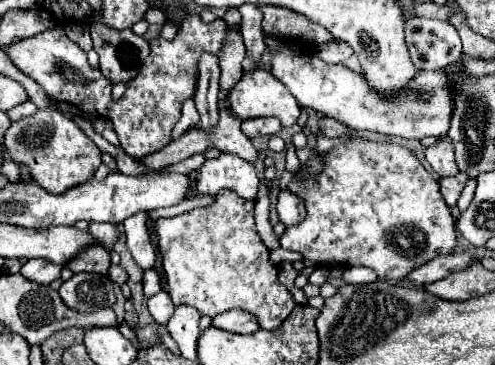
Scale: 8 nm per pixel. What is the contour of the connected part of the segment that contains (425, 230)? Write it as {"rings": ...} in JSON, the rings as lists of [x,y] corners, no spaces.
{"rings":[[[351,136],[353,140],[351,142],[345,142],[345,144],[339,144],[335,146],[331,152],[325,154],[325,168],[319,176],[315,178],[307,178],[307,180],[291,180],[289,184],[289,190],[297,196],[301,196],[305,200],[305,206],[307,206],[307,218],[305,222],[301,222],[299,226],[295,228],[287,228],[285,234],[281,236],[281,248],[285,250],[293,250],[293,252],[301,252],[305,256],[305,260],[309,262],[315,262],[315,264],[325,264],[325,262],[331,262],[335,260],[337,264],[347,264],[347,266],[367,266],[371,270],[377,272],[377,276],[381,280],[403,280],[405,274],[437,256],[447,256],[447,254],[453,254],[455,248],[457,248],[457,234],[455,234],[455,220],[449,212],[449,206],[445,204],[441,192],[439,192],[439,184],[433,180],[433,176],[419,164],[419,160],[403,146],[397,146],[397,144],[379,144],[379,142],[369,142],[369,140],[363,140],[363,138],[355,138]]]}

